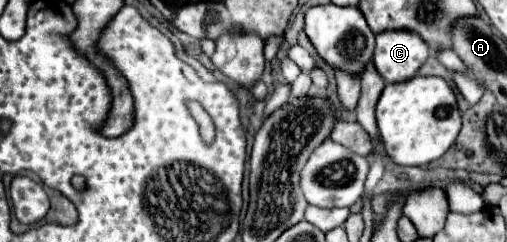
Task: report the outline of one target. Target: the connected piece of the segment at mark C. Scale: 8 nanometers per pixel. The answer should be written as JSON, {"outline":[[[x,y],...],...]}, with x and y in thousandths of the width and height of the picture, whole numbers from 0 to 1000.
{"outline":[[[765,128],[742,145],[738,277],[761,343],[813,326],[844,227],[848,211],[840,178],[809,128]]]}

